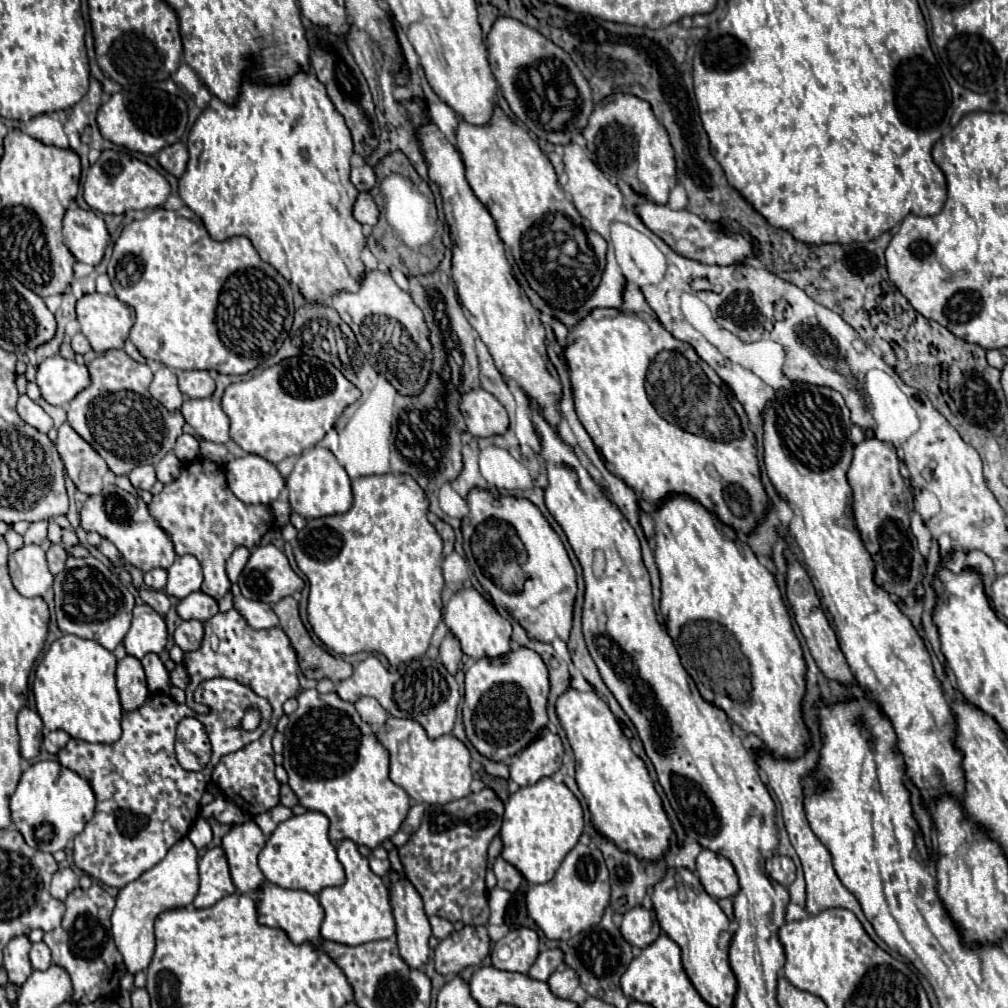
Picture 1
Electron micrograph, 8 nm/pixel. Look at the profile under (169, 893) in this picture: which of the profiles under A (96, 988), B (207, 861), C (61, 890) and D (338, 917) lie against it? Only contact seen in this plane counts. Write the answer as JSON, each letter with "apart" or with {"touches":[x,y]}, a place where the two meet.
{"A":{"touches":[114,939]},"B":{"touches":[198,883]},"C":"apart","D":"apart"}

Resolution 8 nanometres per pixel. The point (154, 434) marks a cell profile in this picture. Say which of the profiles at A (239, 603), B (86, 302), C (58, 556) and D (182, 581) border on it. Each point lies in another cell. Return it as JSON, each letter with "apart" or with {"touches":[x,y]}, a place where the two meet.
{"A":"apart","B":{"touches":[109,350]},"C":"apart","D":"apart"}

